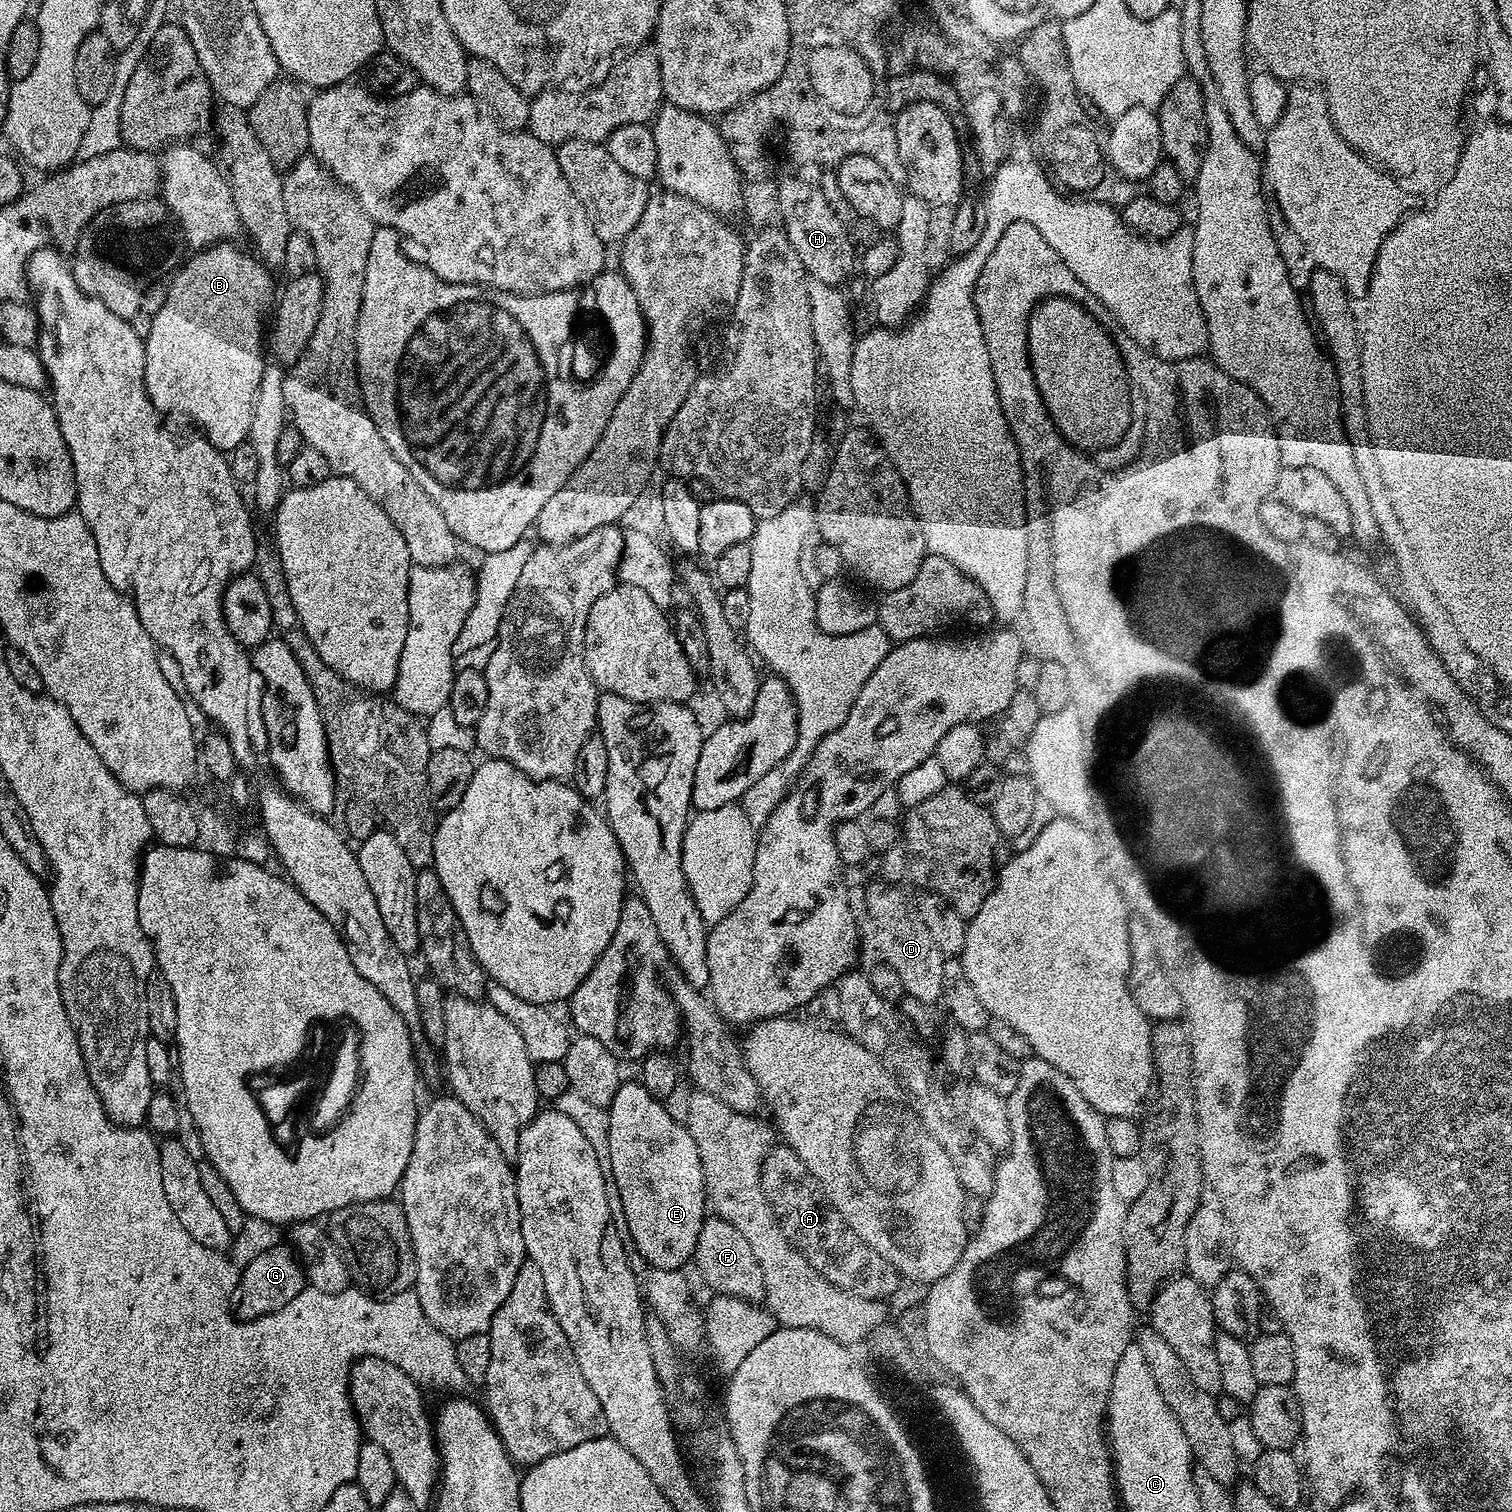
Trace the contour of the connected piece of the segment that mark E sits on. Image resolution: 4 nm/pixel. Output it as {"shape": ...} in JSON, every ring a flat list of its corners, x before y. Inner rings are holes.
{"shape":[[640,1082,628,1084,621,1083,618,1094,614,1094,611,1104,608,1105,606,1111,608,1113,608,1137,610,1138,610,1166,612,1174,611,1183,614,1185,614,1192,618,1195,618,1203,622,1206,622,1210,626,1210,626,1226,630,1226,630,1238,632,1239,631,1247,638,1253,642,1254,645,1265,649,1269,657,1268,658,1270,681,1271,685,1266,684,1263,691,1261,696,1254,698,1246,698,1234,702,1230,706,1219,706,1205,708,1204,708,1194,704,1190,704,1175,702,1174,702,1158,698,1158,698,1146,694,1142,694,1138,690,1138,687,1127,683,1123,680,1124,674,1117,668,1113,667,1103,663,1099,652,1096,643,1087]]}

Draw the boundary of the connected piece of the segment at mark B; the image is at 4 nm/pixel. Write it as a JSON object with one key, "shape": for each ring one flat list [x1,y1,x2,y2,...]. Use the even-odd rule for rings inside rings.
{"shape":[[221,242,211,244,209,248,201,248,191,253,188,261,185,259,179,265,178,271,171,277,167,285,165,305,162,310,150,317,152,324,144,336,144,385,148,391,150,402,156,407,157,412,167,414,173,412,176,416,189,416,198,427,201,428,203,439,209,440,218,451,225,454,232,452,234,446,238,446,243,440,248,439,250,430,250,414,254,414,254,398,258,394,258,382,262,382,262,370,266,363,266,344,260,339,266,336,266,317,274,304,274,292,272,296,272,276,267,264,257,258,251,251,243,252,236,242]]}

